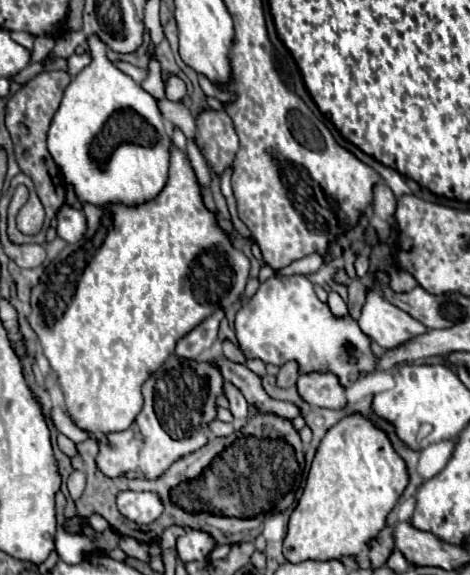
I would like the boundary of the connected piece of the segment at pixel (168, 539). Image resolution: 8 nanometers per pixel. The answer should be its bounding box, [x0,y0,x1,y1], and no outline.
[159,525,183,549]

